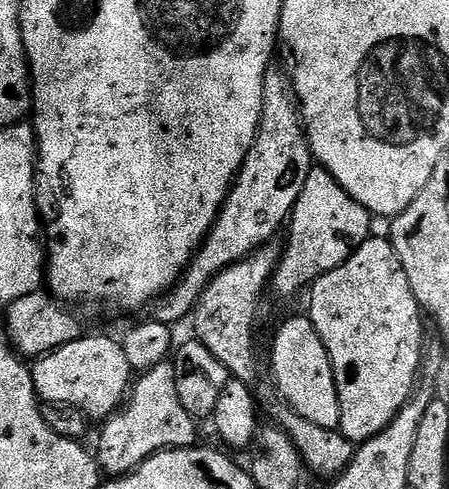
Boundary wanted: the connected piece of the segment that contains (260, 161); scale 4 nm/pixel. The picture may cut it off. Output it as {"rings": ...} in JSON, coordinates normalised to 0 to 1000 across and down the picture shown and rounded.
{"rings":[[[599,141],[588,151],[588,213],[566,297],[543,323],[543,337],[526,356],[514,391],[499,405],[479,460],[463,470],[428,536],[392,585],[345,622],[345,650],[354,658],[392,665],[399,652],[416,654],[441,607],[479,562],[539,534],[572,505],[599,499],[621,468],[626,474],[639,458],[664,411],[664,395],[673,395],[673,378],[682,378],[682,362],[699,339],[695,307],[686,303],[686,278],[677,272],[664,213],[646,184],[644,155],[615,143]]]}

